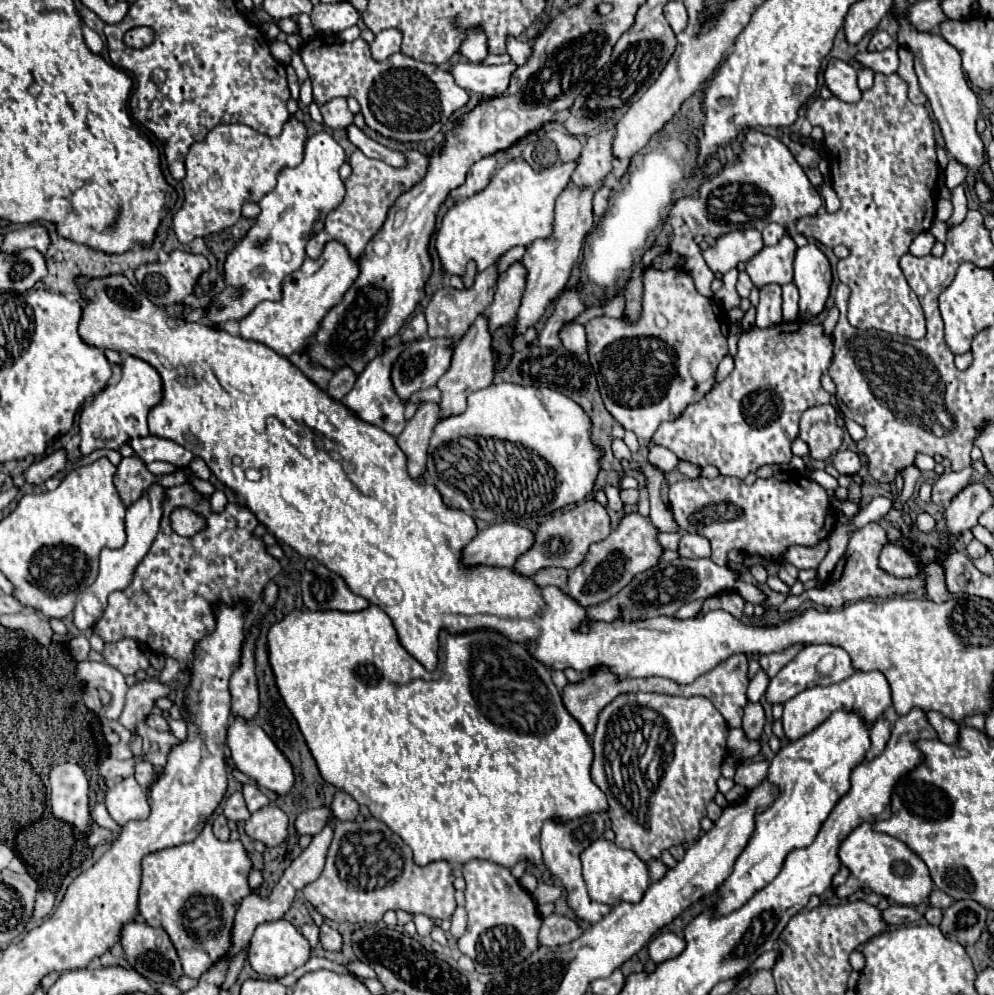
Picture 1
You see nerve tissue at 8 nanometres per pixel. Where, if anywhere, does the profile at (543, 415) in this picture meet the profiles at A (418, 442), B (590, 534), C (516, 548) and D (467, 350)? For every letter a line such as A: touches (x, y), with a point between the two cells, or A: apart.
A: touches (428, 446)
B: touches (564, 508)
C: touches (510, 521)
D: touches (466, 401)

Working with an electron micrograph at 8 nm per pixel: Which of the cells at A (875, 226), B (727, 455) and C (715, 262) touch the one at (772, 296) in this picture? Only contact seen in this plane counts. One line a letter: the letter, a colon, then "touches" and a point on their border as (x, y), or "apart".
A: apart
B: touches (769, 326)
C: apart

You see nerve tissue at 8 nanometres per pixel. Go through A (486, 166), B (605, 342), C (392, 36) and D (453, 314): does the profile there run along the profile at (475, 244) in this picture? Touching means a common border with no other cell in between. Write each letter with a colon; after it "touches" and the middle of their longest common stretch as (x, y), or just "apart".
A: touches (481, 189)
B: apart
C: apart
D: touches (486, 267)

